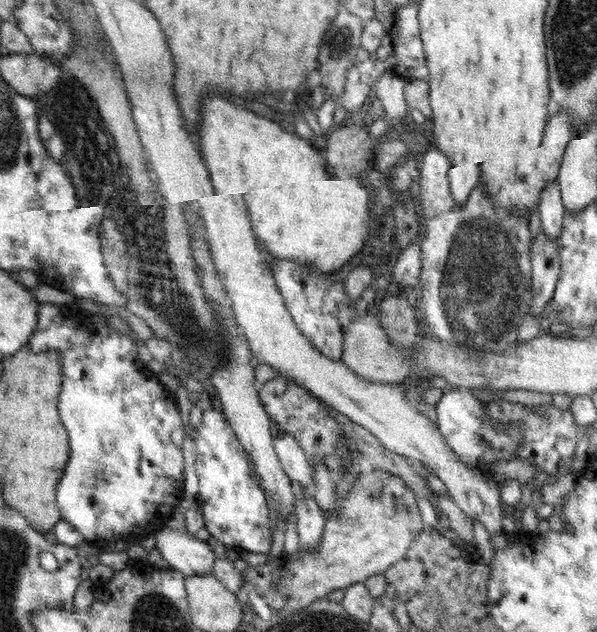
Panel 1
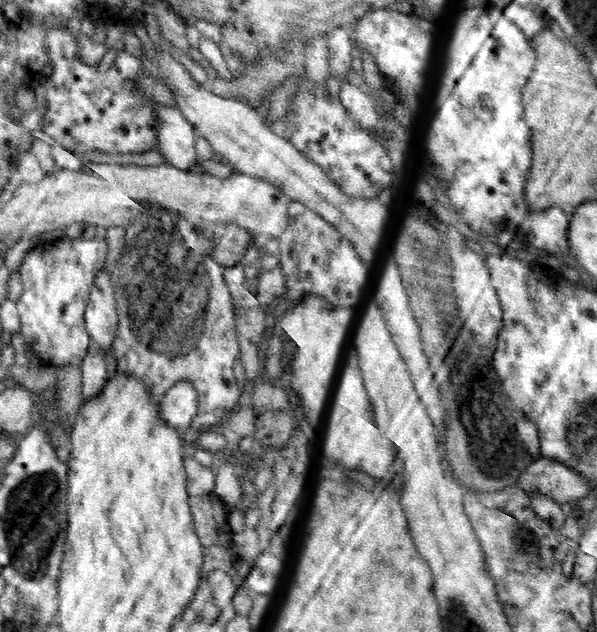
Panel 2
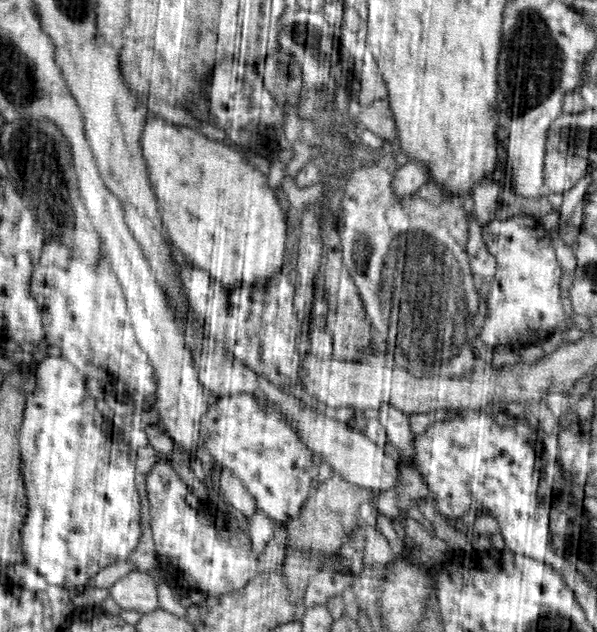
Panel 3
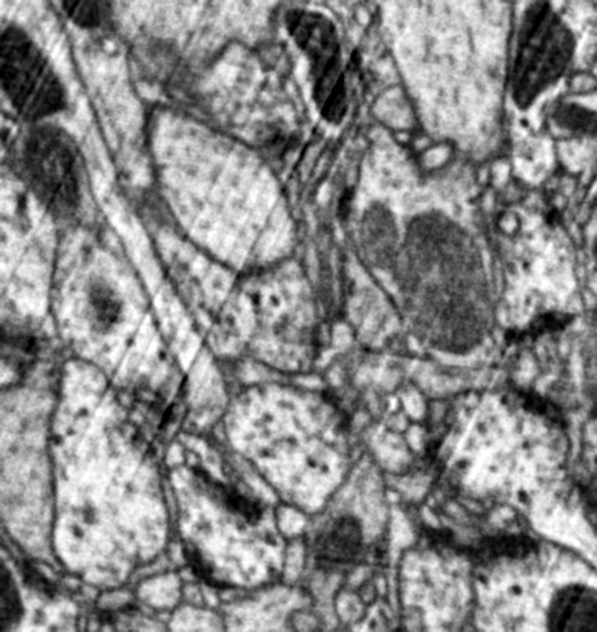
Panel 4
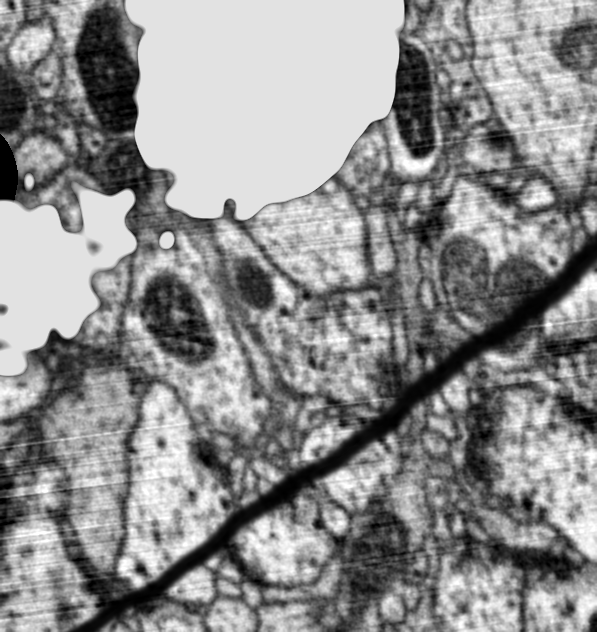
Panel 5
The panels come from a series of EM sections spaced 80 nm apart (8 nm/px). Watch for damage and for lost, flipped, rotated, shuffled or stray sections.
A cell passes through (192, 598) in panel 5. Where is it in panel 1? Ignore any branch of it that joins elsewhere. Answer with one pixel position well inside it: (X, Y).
(192, 557)

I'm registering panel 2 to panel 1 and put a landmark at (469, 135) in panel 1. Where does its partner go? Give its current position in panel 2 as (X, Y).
(148, 436)

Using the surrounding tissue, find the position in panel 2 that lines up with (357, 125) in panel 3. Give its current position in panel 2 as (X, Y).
(220, 474)

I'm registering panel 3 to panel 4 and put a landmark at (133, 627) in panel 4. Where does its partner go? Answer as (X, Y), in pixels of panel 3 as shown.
(102, 628)

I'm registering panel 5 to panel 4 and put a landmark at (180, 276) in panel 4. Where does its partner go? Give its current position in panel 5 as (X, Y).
(259, 301)

